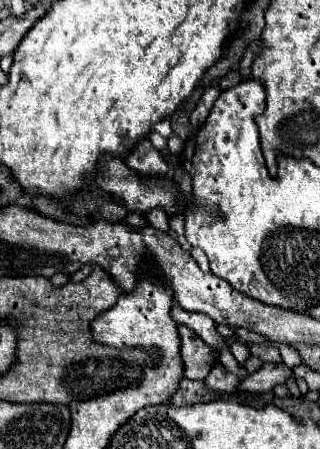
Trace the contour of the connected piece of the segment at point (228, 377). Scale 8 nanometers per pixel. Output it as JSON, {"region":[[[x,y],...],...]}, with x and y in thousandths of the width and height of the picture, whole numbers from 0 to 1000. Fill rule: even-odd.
{"region":[[[672,804],[672,813],[659,817],[653,835],[641,840],[641,857],[653,857],[672,871],[697,871],[697,875],[734,875],[734,862],[747,857],[753,840],[716,831],[691,804]]]}

